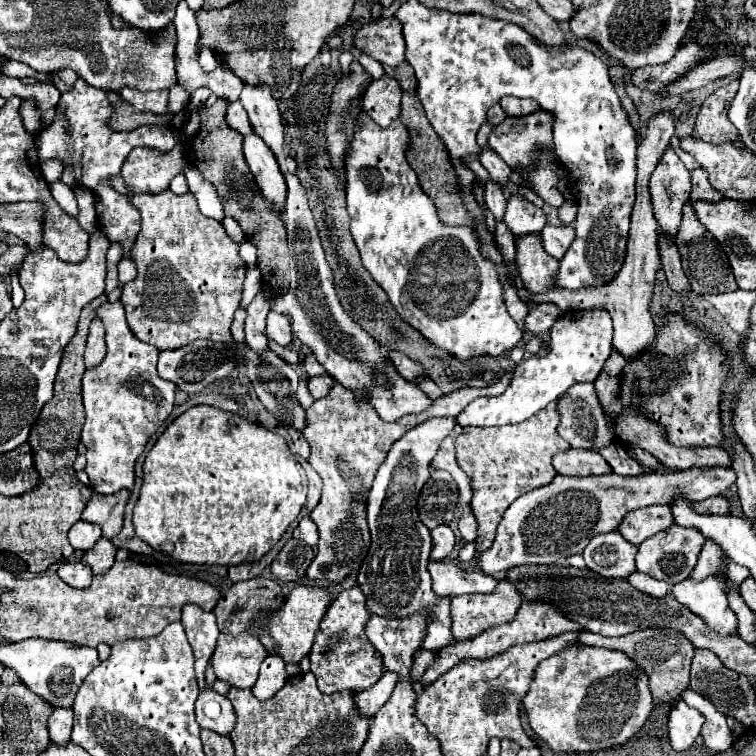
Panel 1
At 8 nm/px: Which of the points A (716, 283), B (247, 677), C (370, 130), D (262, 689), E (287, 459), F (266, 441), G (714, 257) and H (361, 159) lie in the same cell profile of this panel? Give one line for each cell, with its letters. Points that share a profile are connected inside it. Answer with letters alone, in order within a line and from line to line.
A G
B
C H
D
E F

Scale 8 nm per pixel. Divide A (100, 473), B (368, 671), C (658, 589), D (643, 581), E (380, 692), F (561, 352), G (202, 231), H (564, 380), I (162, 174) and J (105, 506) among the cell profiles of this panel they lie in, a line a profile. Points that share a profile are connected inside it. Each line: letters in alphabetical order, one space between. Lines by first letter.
A
B
C D
E
F H
G
I
J

